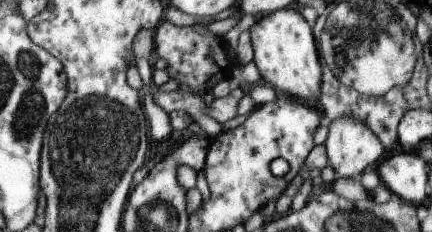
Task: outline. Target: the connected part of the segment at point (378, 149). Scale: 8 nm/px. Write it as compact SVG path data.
M340 117L336 121L329 122L328 138L323 145L326 147L329 166L334 169L338 178L345 180L360 177L364 171L369 170L373 163L380 159L385 148L373 131L362 121L351 117Z

